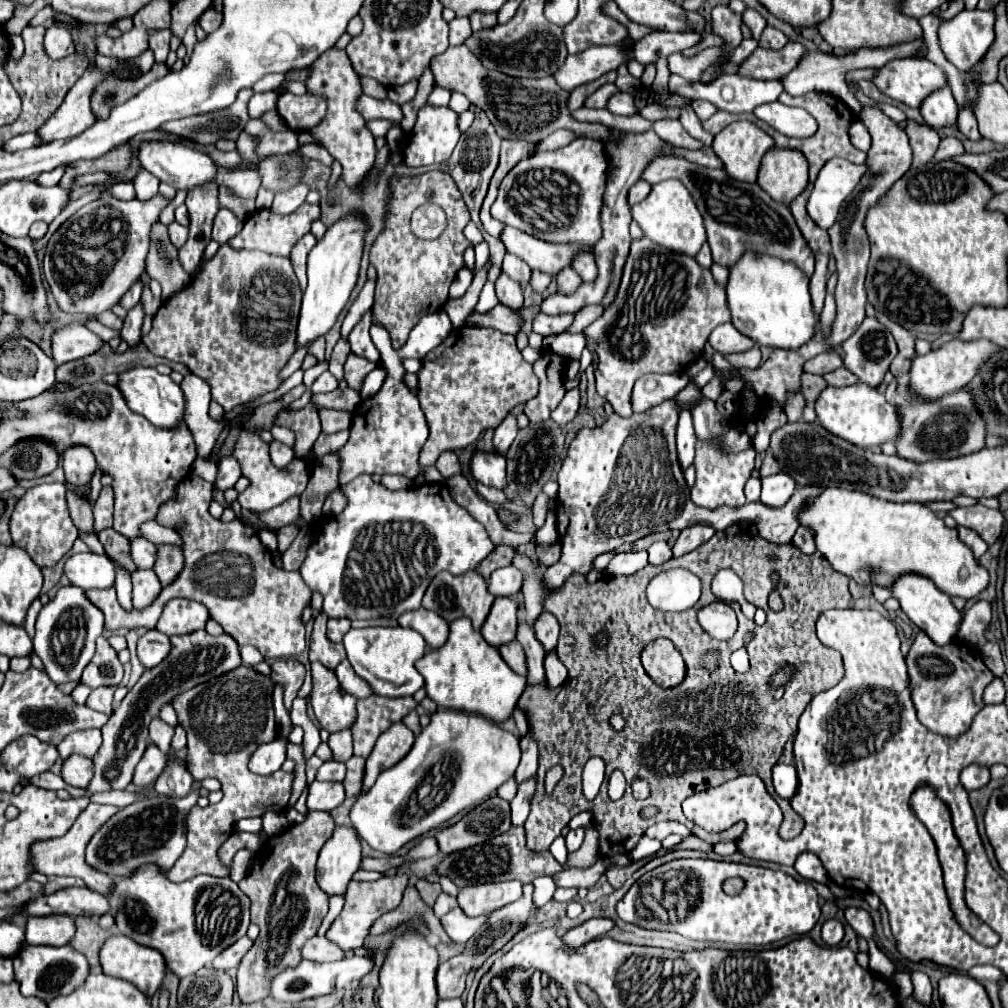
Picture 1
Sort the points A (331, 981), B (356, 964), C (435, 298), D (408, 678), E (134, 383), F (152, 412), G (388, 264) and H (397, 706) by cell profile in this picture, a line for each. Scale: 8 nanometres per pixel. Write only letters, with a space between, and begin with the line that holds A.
A B
C G
D
E F
H

